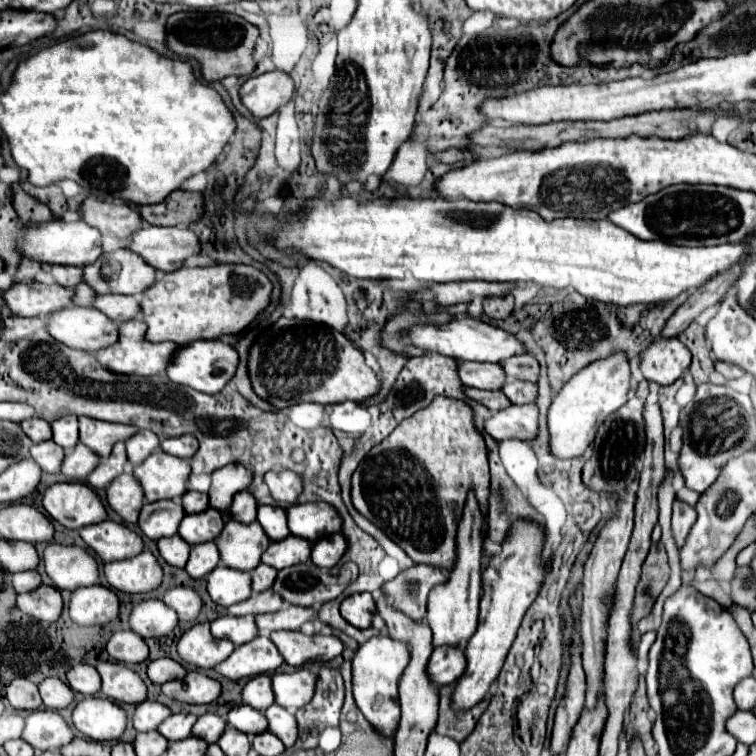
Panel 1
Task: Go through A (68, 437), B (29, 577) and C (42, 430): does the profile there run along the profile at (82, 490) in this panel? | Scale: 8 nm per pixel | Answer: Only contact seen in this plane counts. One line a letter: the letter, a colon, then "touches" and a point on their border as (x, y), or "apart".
A: apart
B: apart
C: apart

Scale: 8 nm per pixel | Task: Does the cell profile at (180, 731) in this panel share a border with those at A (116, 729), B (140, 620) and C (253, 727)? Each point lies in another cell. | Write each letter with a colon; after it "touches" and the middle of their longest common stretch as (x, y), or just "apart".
A: apart
B: apart
C: apart

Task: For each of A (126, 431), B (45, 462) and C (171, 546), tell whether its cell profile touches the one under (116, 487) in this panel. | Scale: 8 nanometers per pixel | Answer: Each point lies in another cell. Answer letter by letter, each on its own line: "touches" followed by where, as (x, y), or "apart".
A: apart
B: apart
C: apart

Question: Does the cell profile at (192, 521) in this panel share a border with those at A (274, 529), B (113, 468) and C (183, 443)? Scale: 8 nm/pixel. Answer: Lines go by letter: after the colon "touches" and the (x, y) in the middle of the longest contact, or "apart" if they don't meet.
A: apart
B: apart
C: apart

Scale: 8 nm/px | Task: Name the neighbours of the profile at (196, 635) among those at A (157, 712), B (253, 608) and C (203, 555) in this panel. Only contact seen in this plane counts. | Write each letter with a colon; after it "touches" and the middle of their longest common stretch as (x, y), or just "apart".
A: apart
B: apart
C: apart

